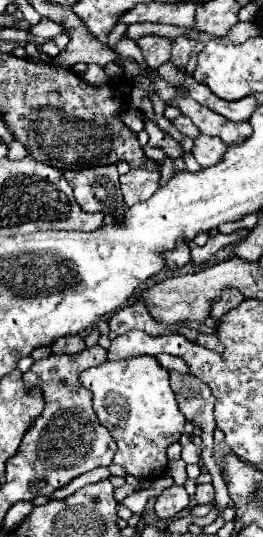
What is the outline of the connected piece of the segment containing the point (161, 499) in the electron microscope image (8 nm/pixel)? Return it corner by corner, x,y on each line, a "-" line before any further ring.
170,486
166,488
158,498
156,498
156,504
154,504
154,512
158,518
162,520
170,520
174,518
178,512
182,512
184,508
188,508
188,492
184,490
184,486

